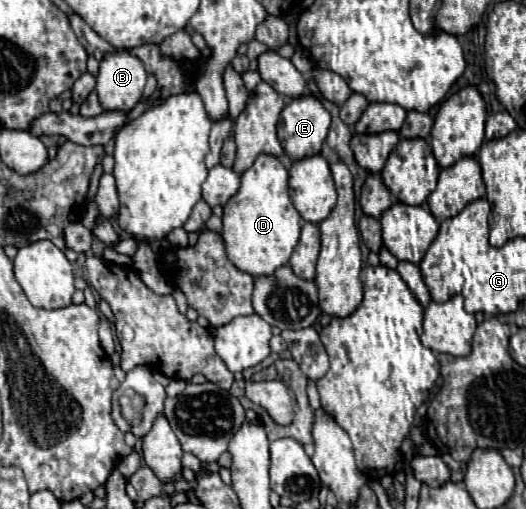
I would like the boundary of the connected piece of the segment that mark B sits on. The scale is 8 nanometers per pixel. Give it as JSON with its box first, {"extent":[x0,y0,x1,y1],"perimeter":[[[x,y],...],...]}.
{"extent":[95,49,145,113],"perimeter":[[[119,49],[103,57],[95,87],[103,111],[129,113],[141,101],[145,81],[143,63],[129,51]]]}

